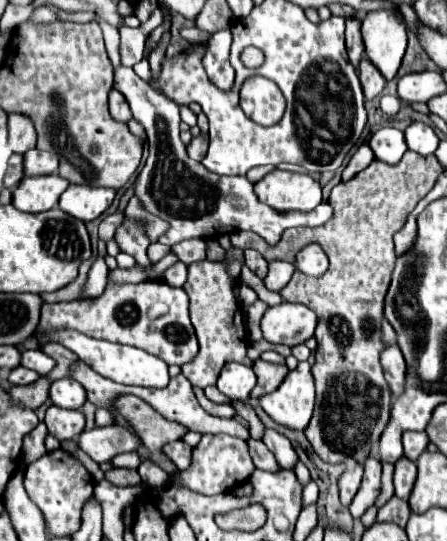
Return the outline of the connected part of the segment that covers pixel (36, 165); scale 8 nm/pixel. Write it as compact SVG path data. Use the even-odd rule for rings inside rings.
M32 148L24 154L24 176L54 174L58 170L58 158L50 152L40 152Z

